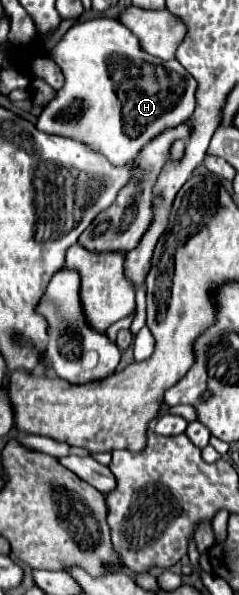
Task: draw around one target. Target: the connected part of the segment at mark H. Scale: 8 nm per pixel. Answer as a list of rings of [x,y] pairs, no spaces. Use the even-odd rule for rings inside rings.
[[[92,18],[72,26],[54,46],[50,56],[62,68],[64,86],[56,92],[50,104],[44,106],[36,124],[38,130],[82,142],[92,150],[98,150],[98,154],[114,166],[126,166],[158,132],[188,120],[194,112],[198,90],[194,76],[186,72],[178,60],[162,62],[160,58],[146,54],[140,48],[138,38],[120,20]]]

